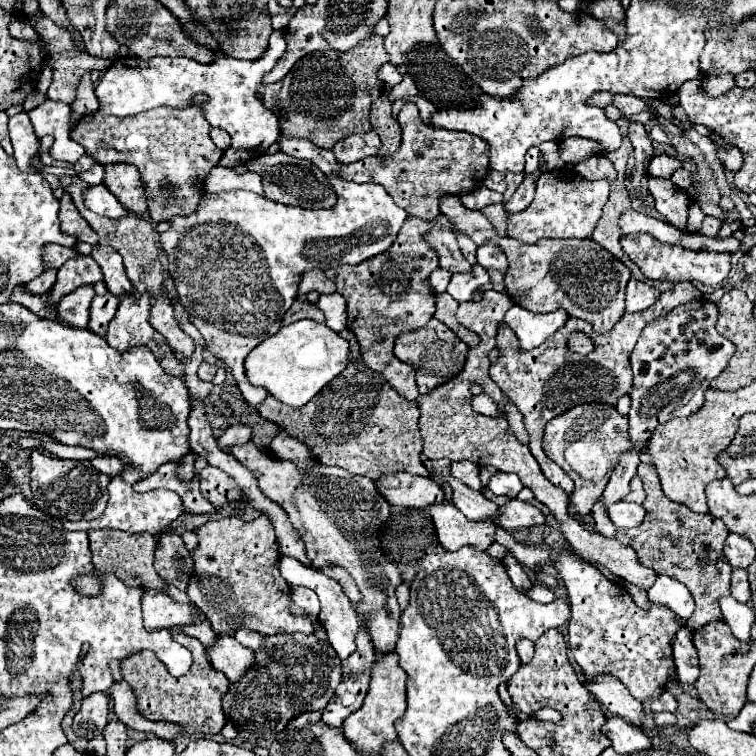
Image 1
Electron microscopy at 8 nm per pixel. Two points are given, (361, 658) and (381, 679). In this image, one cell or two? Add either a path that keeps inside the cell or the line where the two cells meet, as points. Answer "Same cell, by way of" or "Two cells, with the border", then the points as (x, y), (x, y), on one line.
Two cells, with the border (342, 728), (343, 722), (363, 705), (364, 699), (368, 694), (372, 669), (376, 664), (377, 656)

